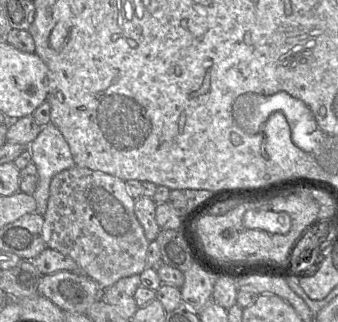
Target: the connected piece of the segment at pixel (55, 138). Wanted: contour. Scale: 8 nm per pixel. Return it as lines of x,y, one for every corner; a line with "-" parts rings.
50,122
43,126
28,148
39,175
37,188
32,194
37,204
35,213
44,217
52,178
59,172
76,165
63,134

